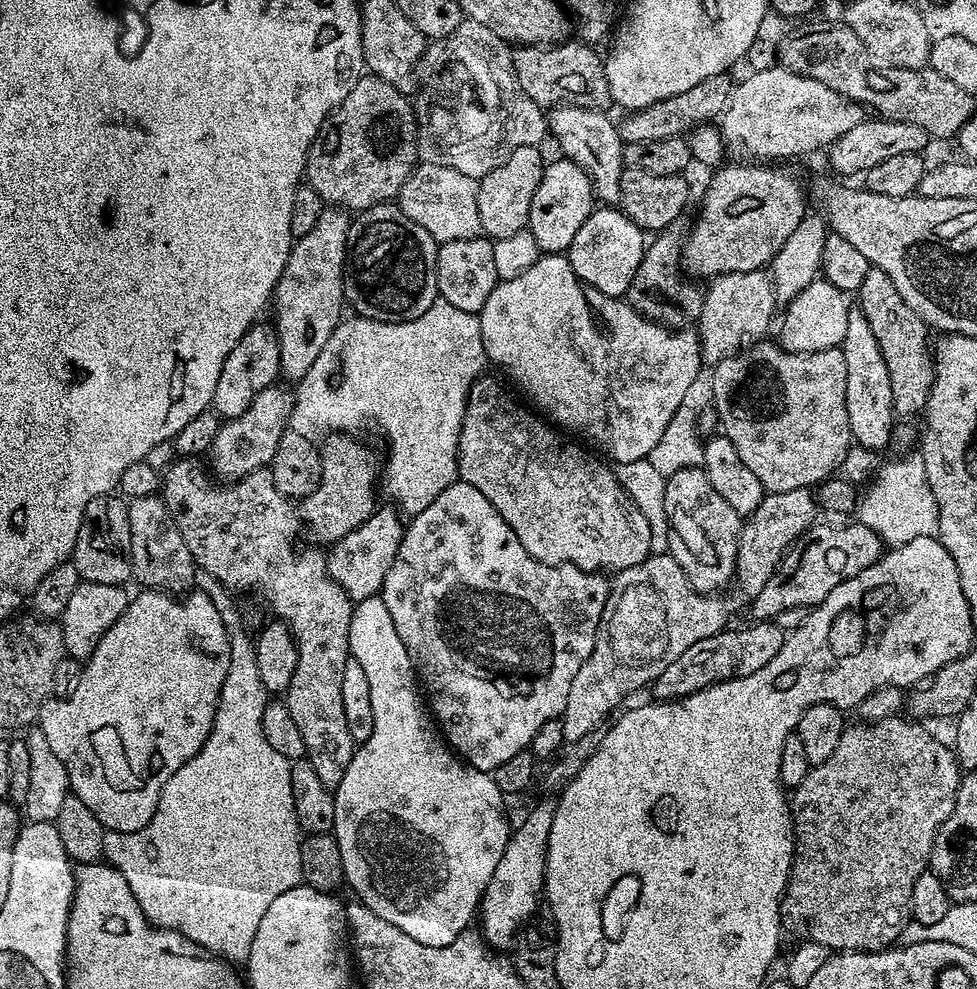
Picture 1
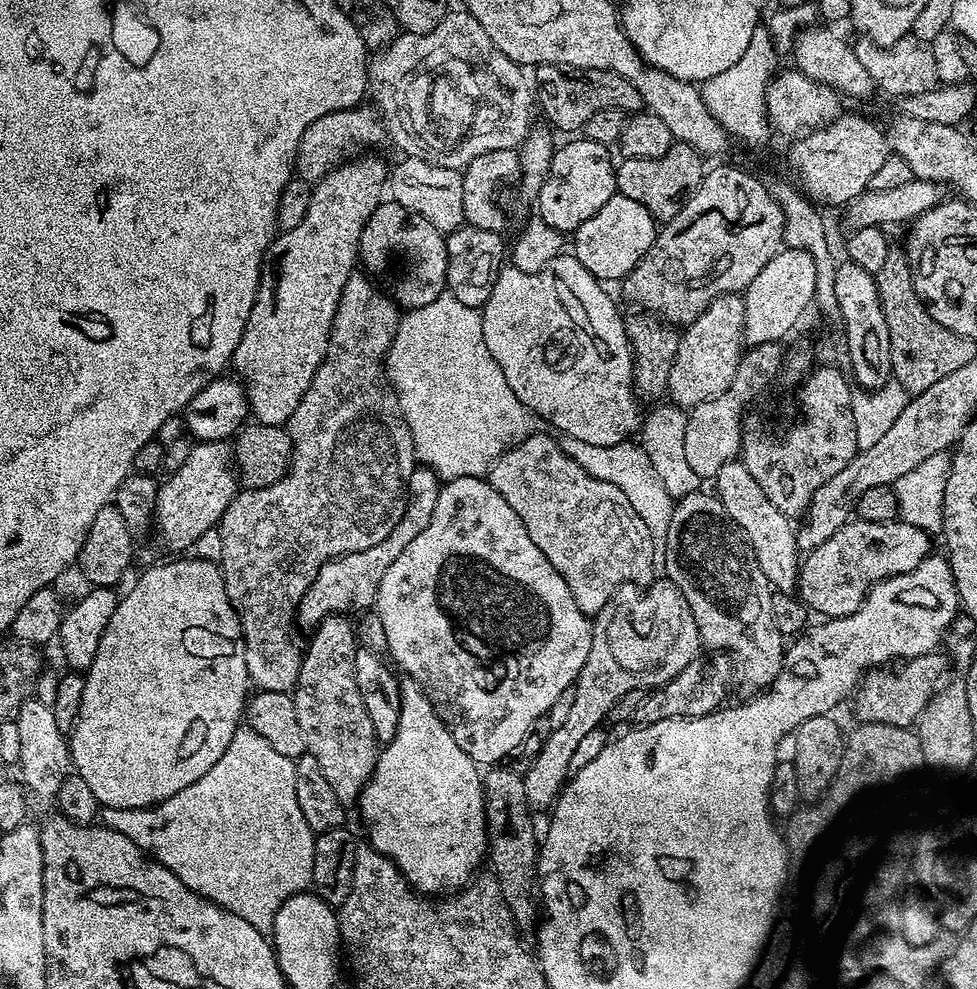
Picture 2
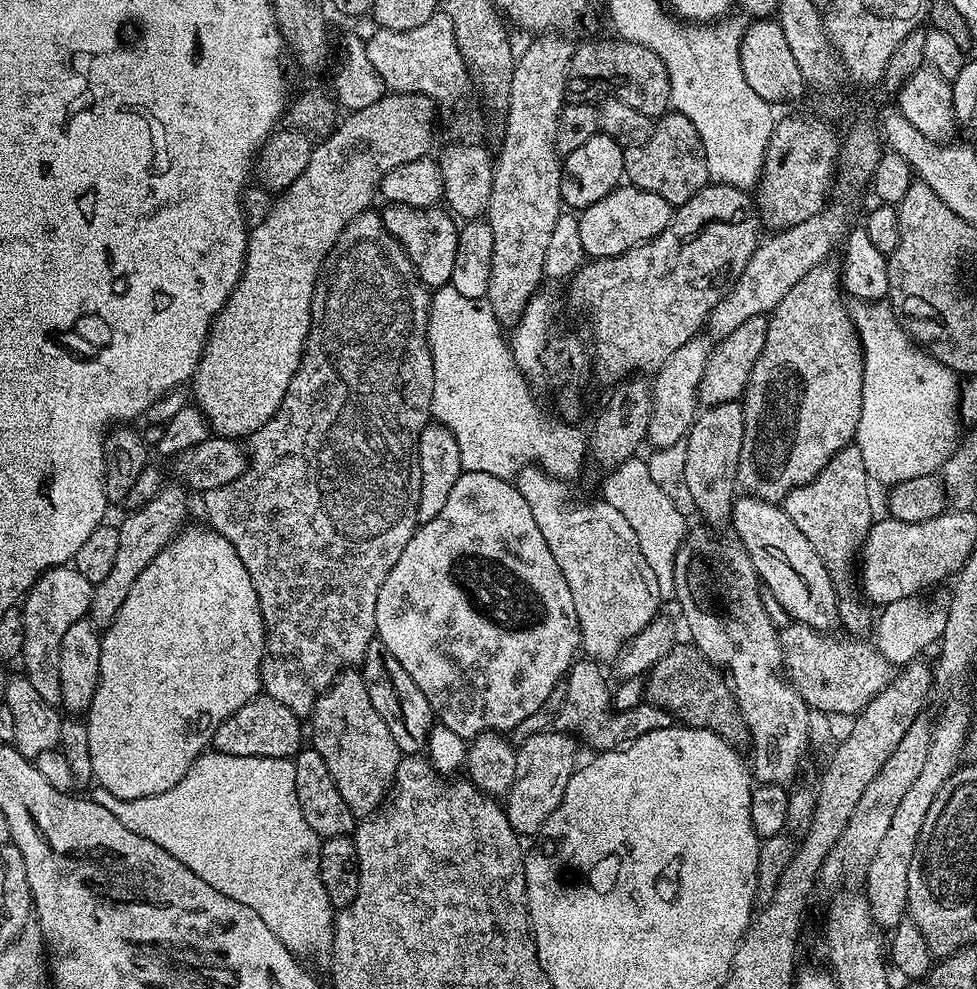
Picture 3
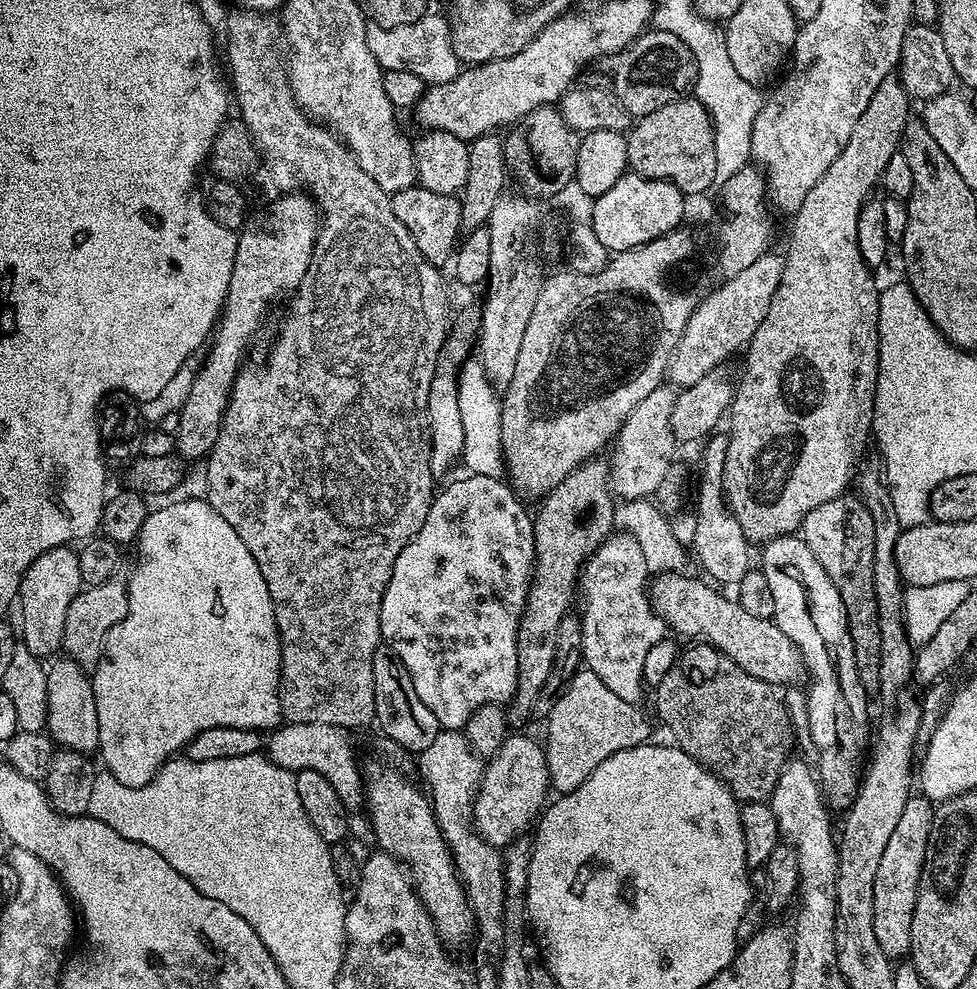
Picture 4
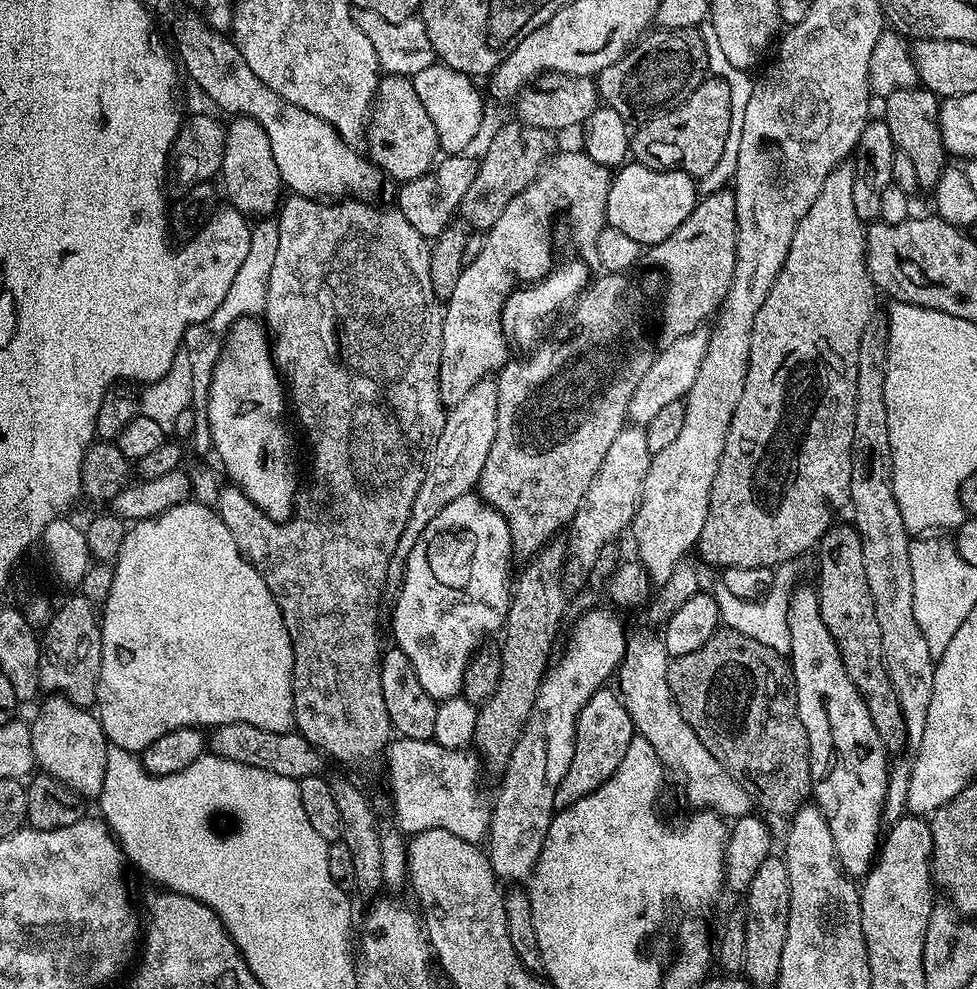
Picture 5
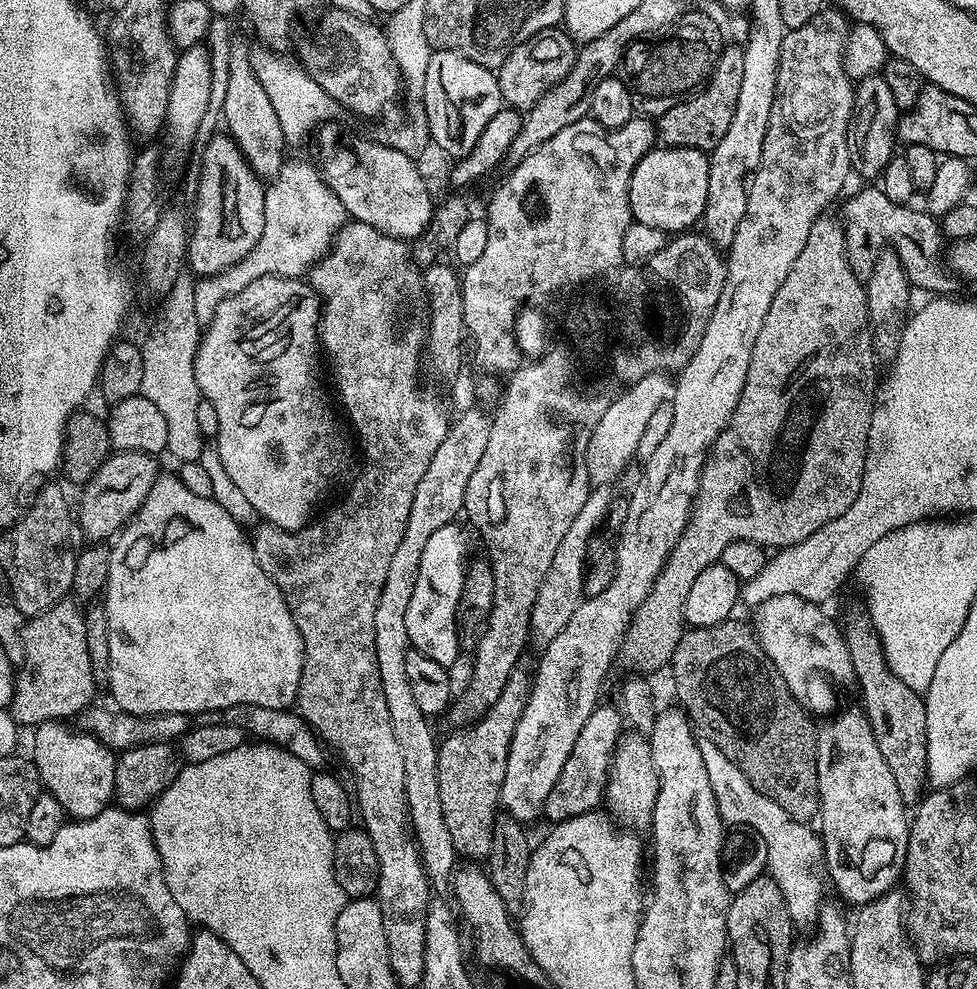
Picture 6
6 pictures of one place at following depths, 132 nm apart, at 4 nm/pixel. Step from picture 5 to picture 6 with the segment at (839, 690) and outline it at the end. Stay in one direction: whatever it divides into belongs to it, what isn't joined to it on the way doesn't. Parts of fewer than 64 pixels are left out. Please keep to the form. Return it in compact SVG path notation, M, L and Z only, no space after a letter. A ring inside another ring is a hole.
M859 707L849 712L840 710L828 721L829 724L816 733L820 795L818 835L824 841L824 867L831 887L833 884L840 891L841 901L849 900L853 906L859 906L885 896L899 885L896 883L901 883L904 859L908 857L910 812L902 794L898 794L898 782L894 782L894 774L890 774L890 766L886 766L886 758L882 758L882 750L878 750L878 742L863 711Z

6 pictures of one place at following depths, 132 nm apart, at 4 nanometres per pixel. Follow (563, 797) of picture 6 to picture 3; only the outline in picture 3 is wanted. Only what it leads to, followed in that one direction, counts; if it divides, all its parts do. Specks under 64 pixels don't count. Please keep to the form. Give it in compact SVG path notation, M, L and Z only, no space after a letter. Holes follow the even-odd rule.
M580 658L566 673L566 700L557 714L556 720L561 729L585 740L592 750L607 750L623 745L629 740L642 738L650 730L666 730L673 727L674 718L666 710L655 708L653 704L643 702L630 710L610 711L610 684L604 681L600 673L601 665L591 658Z

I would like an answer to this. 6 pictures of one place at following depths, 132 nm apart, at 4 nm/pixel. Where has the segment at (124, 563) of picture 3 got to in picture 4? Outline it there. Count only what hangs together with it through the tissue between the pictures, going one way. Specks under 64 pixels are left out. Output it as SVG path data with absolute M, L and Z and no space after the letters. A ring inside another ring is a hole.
M117 574L106 578L106 582L89 584L70 603L66 613L63 651L67 659L78 662L85 670L94 670L104 656L104 643L108 632L122 618L126 618L128 609L128 576Z

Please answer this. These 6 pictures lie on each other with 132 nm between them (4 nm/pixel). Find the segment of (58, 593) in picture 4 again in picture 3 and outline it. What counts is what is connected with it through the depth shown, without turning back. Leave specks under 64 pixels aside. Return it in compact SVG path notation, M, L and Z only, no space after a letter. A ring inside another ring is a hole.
M71 565L52 567L36 579L22 602L23 650L20 655L20 663L22 662L24 666L22 674L47 704L53 706L60 704L59 665L63 634L70 630L74 622L87 617L90 602L93 601L94 588L95 585Z

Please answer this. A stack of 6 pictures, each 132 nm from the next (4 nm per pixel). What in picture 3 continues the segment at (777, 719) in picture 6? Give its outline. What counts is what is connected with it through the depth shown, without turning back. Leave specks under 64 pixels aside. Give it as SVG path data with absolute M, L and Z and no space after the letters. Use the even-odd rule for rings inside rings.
M691 643L673 646L647 673L643 683L647 703L666 710L681 725L705 728L729 742L736 742L740 735L745 735L744 719L725 673L715 668Z

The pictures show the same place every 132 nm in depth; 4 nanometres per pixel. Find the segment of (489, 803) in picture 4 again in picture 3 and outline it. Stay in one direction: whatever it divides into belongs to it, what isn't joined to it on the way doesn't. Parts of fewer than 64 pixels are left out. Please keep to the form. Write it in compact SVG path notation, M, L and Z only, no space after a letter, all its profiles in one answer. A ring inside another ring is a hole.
M563 730L555 731L536 732L516 748L514 782L506 797L506 811L510 826L521 838L532 838L540 833L546 818L558 810L558 802L562 802L562 794L566 794L566 782L570 782L578 767L577 741Z

